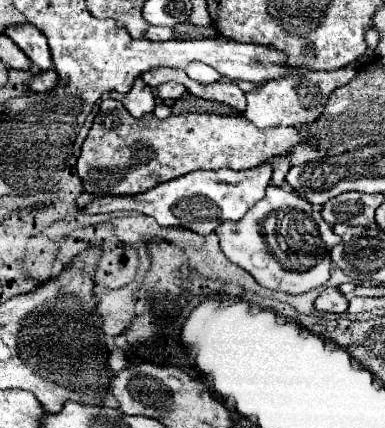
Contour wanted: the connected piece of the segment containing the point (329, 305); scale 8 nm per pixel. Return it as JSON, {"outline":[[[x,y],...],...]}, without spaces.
{"outline":[[[324,289],[318,299],[314,301],[316,311],[330,311],[330,313],[346,313],[348,301],[338,289]]]}

